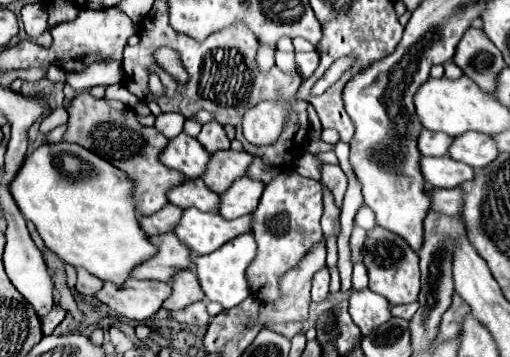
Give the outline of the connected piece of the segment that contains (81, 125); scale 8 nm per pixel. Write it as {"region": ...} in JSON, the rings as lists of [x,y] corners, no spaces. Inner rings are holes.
{"region":[[[90,93],[76,95],[66,107],[66,111],[70,119],[68,129],[64,133],[64,141],[82,145],[84,149],[96,153],[98,157],[106,159],[128,175],[128,179],[132,181],[132,201],[136,207],[136,215],[152,215],[168,203],[166,191],[172,185],[184,181],[184,175],[164,167],[158,161],[158,155],[166,147],[168,139],[156,127],[140,125],[136,113],[122,101],[94,99]]]}

